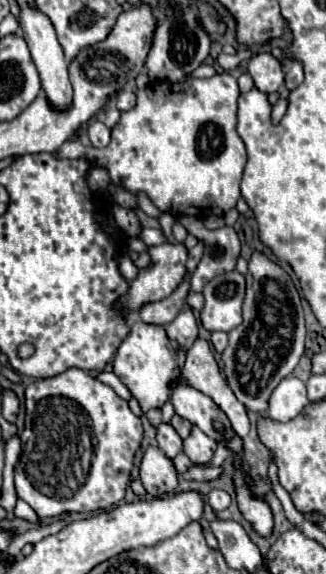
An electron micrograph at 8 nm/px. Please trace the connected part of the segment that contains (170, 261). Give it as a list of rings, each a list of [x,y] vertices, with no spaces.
[[[161,244],[149,248],[151,264],[139,272],[129,284],[129,292],[119,300],[119,306],[137,310],[143,302],[155,302],[167,298],[187,276],[189,250],[185,244]]]

